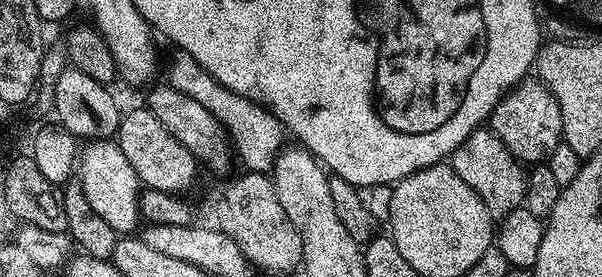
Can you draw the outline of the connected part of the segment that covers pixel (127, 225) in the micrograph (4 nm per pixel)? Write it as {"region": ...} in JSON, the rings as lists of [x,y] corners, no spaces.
{"region":[[[116,139],[90,140],[79,152],[79,179],[83,186],[83,194],[87,194],[87,202],[91,202],[91,210],[107,222],[118,234],[129,234],[139,224],[137,211],[137,194],[139,181],[131,162],[127,162],[127,154],[117,145]]]}

